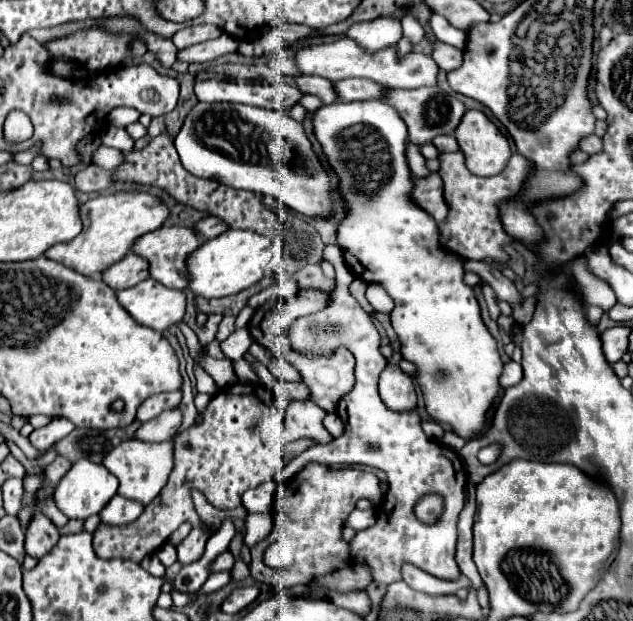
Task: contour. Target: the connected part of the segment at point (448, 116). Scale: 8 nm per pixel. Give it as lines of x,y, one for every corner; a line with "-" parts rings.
383,87
381,97
383,103
391,105
401,115
401,119
409,127
409,141
419,147
433,141
433,137
437,135
451,135
465,113
465,105
451,93
445,93
441,87
419,87
419,89

